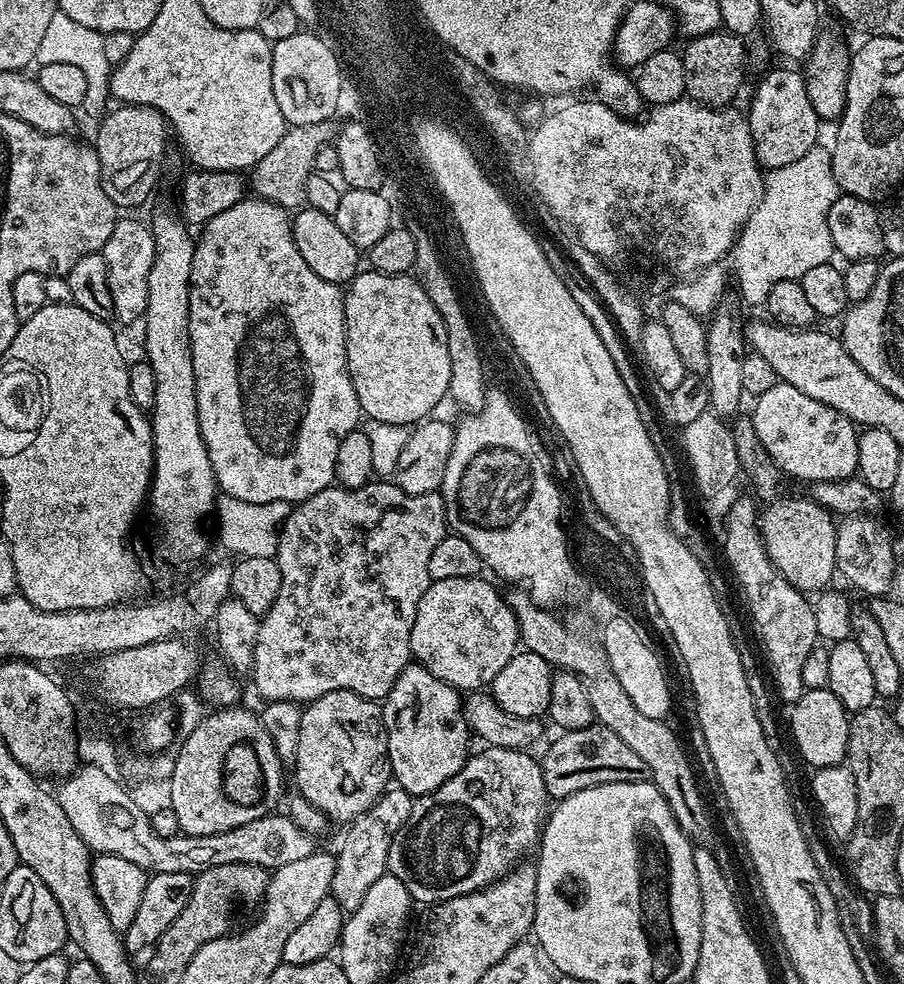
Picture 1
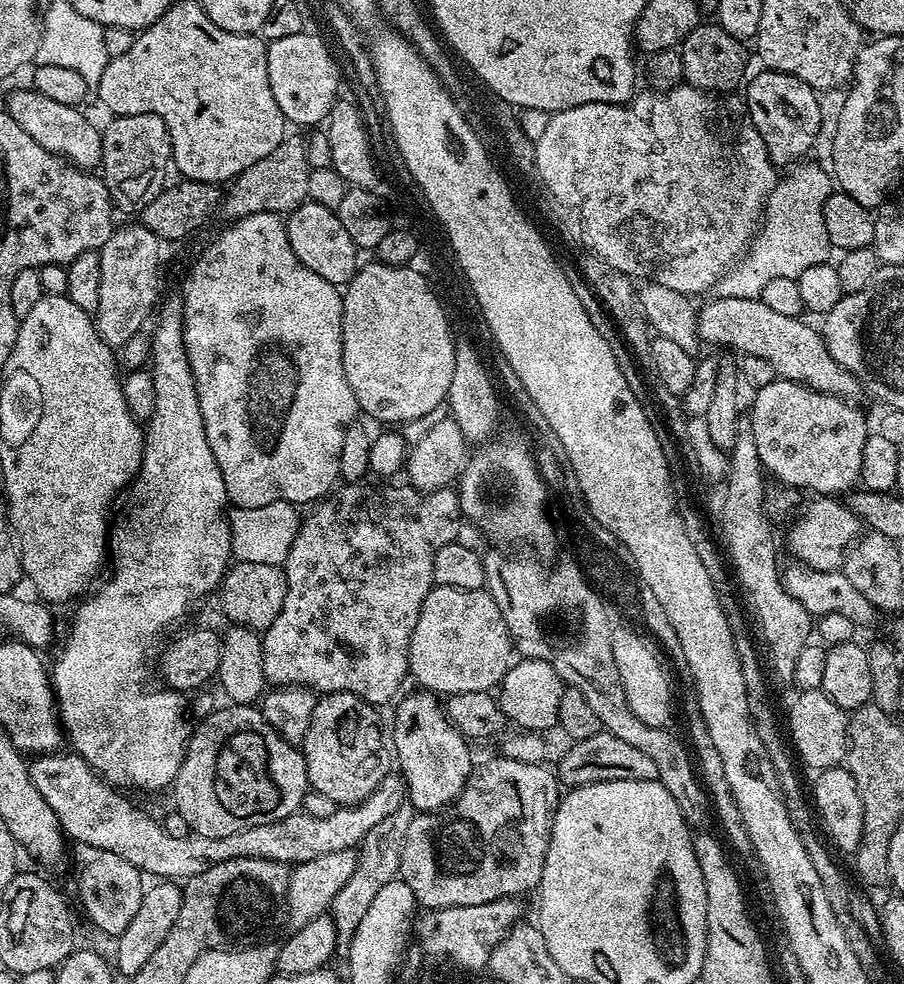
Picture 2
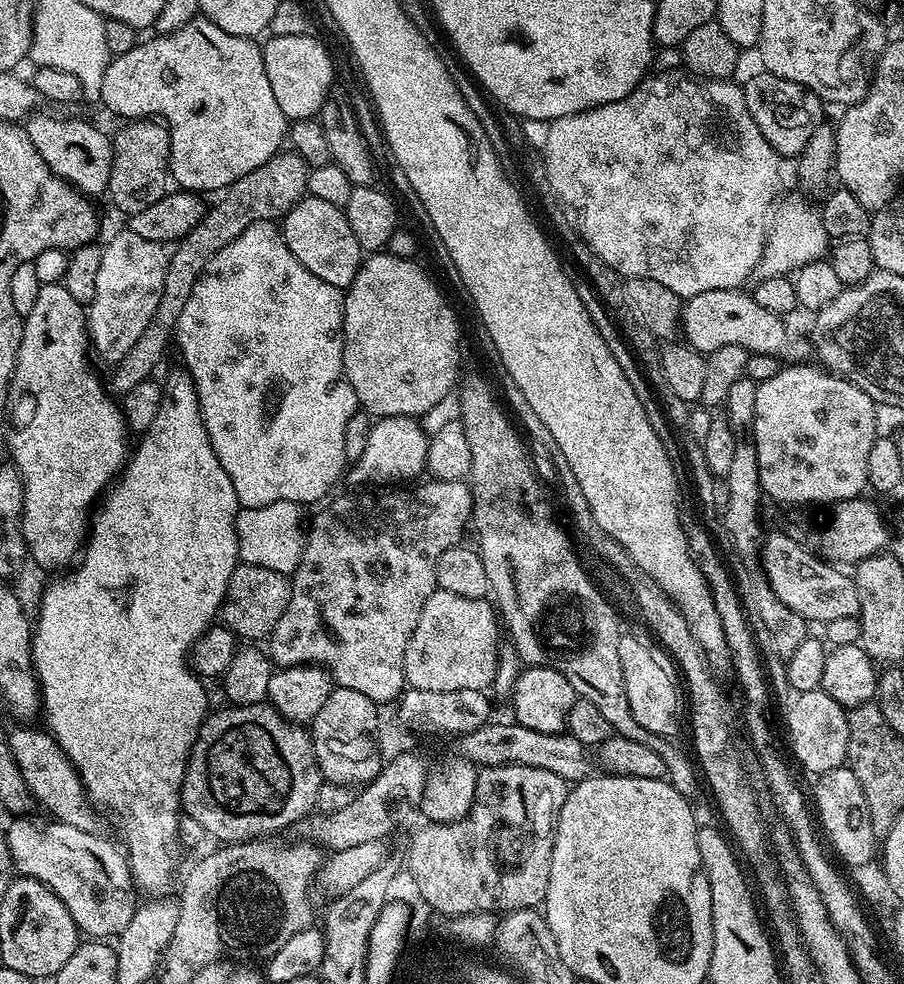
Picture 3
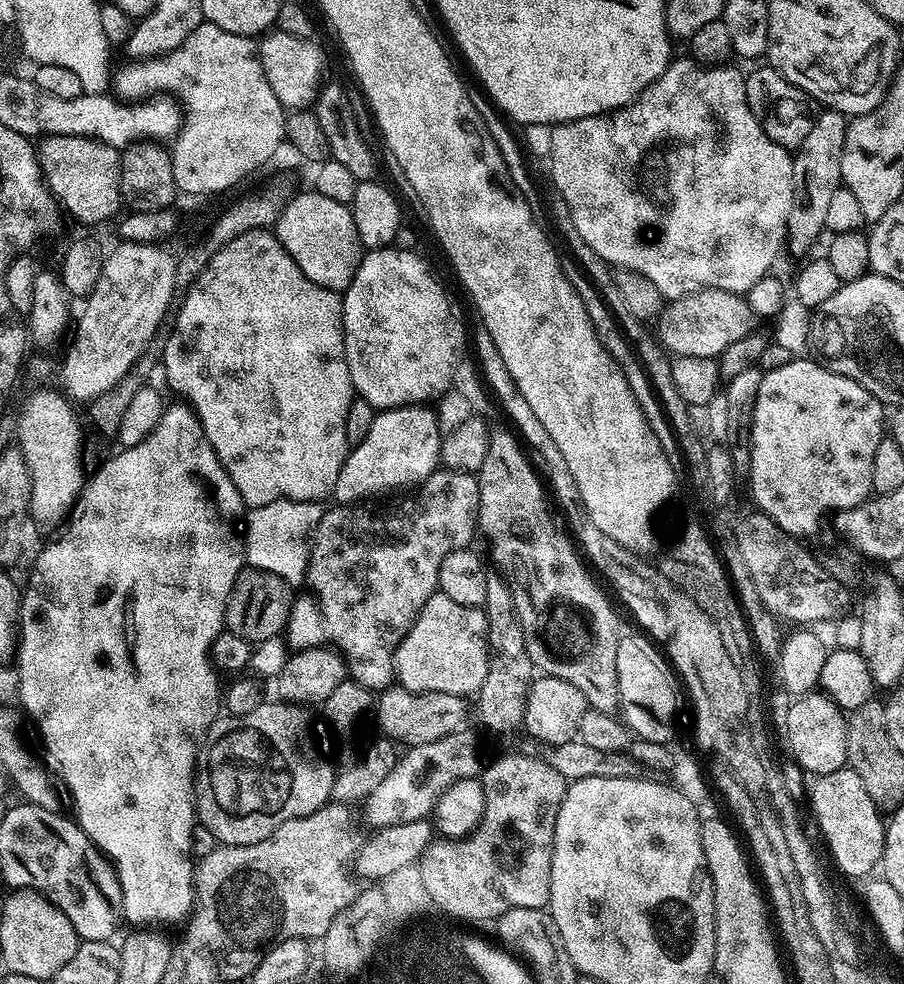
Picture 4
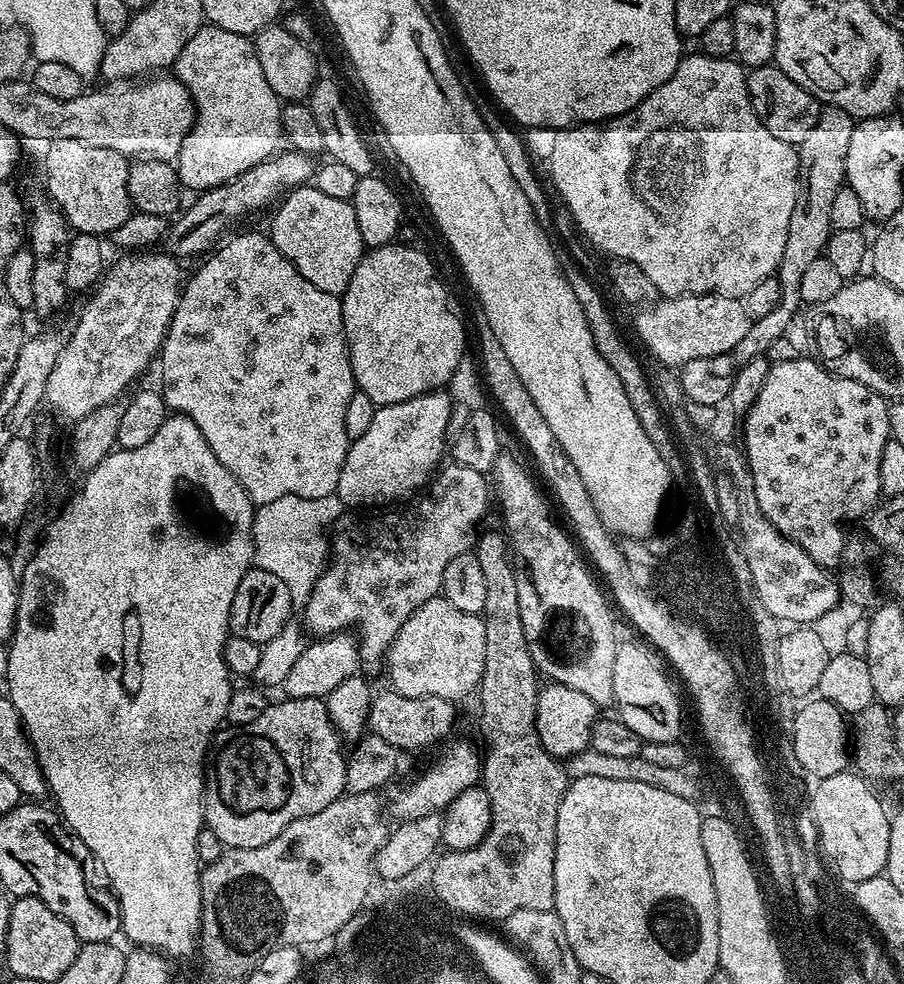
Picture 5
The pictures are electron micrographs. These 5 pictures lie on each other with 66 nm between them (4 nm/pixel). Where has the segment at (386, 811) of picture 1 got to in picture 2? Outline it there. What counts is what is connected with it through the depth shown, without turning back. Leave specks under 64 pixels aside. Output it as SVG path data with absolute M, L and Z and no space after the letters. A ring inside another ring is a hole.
M405 802L397 812L390 814L390 818L378 822L378 826L374 826L374 830L370 830L370 834L366 834L364 841L358 845L358 859L354 874L350 874L350 882L346 882L346 886L342 886L342 890L338 890L330 909L330 915L336 927L336 935L341 941L348 942L355 934L356 929L361 925L362 918L366 915L366 910L377 897L378 890L391 880L397 879L404 835L410 826L413 815L412 805Z

